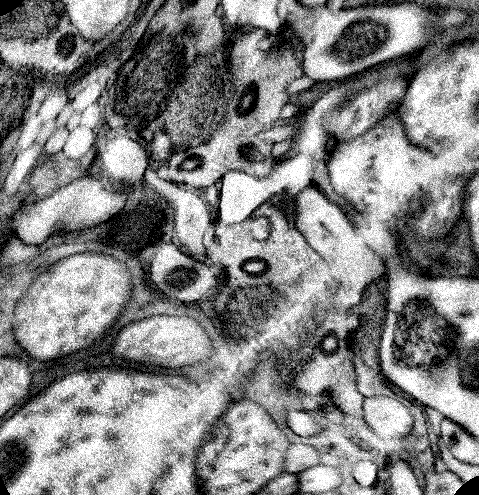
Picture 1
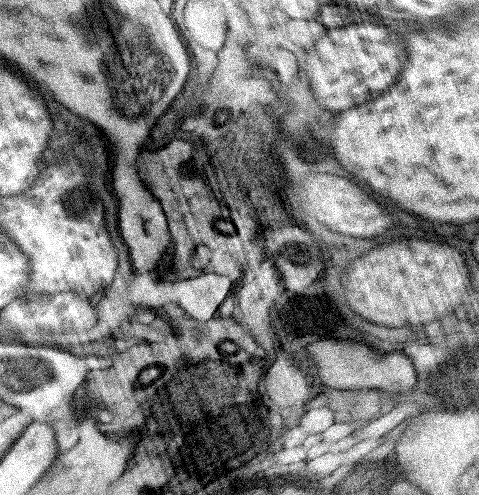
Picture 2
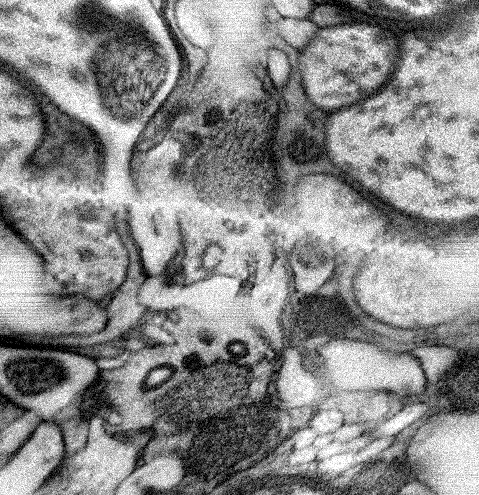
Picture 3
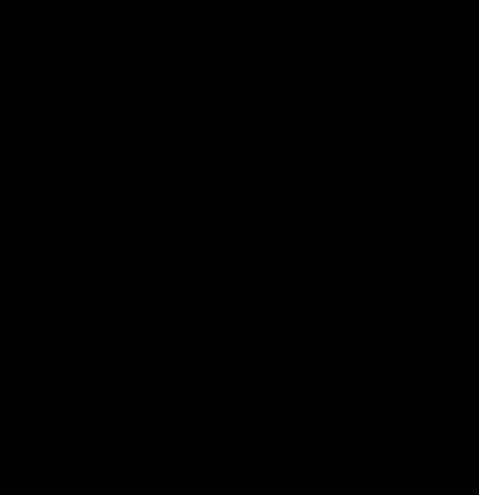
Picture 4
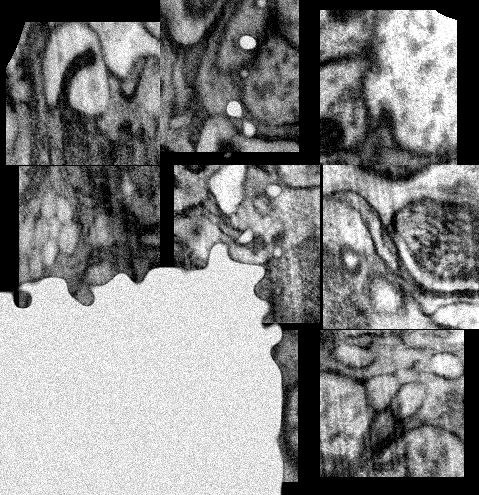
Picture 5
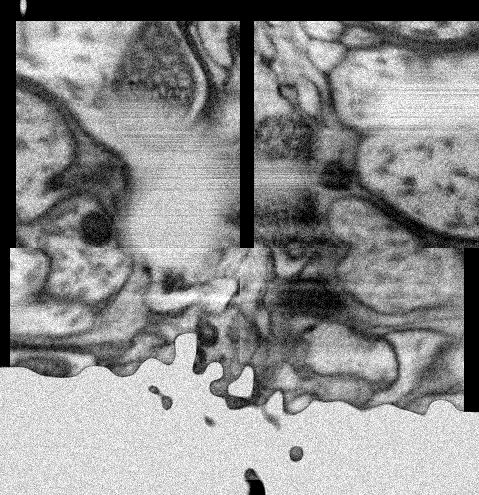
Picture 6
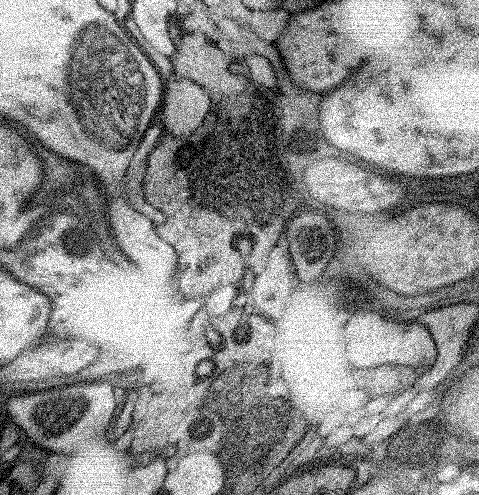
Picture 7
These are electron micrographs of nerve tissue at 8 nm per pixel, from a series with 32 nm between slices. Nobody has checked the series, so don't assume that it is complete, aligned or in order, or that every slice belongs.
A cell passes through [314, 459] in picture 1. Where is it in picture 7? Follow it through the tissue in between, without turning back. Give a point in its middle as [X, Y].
[270, 26]

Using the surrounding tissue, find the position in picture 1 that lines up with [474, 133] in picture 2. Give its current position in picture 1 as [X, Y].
[81, 470]

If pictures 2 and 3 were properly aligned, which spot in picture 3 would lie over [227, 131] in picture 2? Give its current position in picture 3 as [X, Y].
[218, 130]

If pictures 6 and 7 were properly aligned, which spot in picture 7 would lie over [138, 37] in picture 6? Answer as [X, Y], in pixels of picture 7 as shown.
[80, 45]

